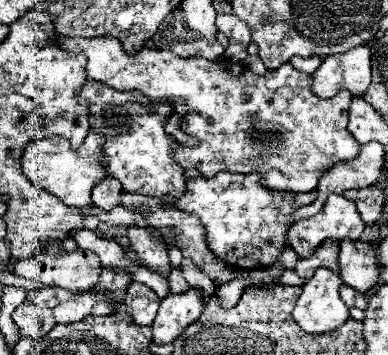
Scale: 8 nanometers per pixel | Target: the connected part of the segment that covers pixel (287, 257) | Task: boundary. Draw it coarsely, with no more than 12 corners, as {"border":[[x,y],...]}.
{"border":[[290,246],[280,252],[278,260],[284,268],[292,268],[298,262],[296,252]]}

